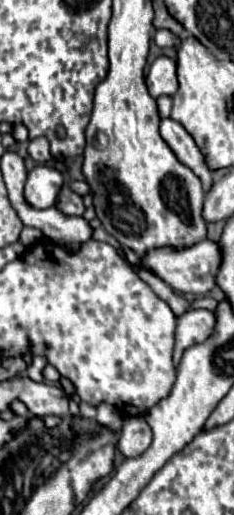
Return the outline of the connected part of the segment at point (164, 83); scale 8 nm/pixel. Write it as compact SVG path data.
M158 56L150 64L150 72L146 76L146 86L152 98L158 98L162 94L174 96L178 90L178 78L176 78L176 60L168 56Z

